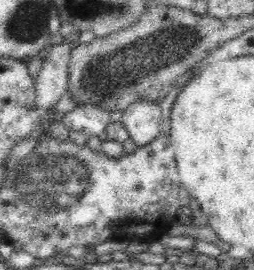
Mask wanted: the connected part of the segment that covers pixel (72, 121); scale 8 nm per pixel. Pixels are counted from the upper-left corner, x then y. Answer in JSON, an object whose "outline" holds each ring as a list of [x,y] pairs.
{"outline":[[[76,105],[75,110],[61,117],[68,131],[79,131],[90,138],[103,140],[110,124],[110,113],[97,105]]]}

